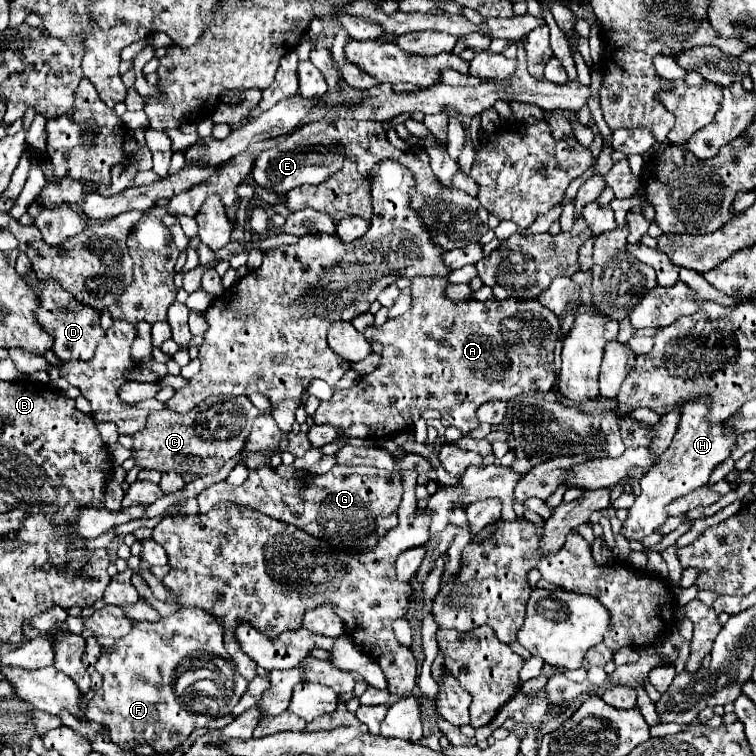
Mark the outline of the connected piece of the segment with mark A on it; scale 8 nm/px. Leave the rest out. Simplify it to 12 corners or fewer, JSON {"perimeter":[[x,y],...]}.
{"perimeter":[[415,277],[363,331],[381,363],[315,411],[385,439],[437,409],[555,387],[561,325],[539,301]]}

